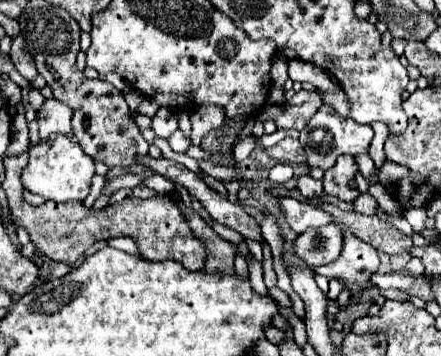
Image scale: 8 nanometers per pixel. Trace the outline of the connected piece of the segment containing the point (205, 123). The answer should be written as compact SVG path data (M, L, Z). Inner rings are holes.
M203 105L203 107L197 107L191 111L191 125L193 125L193 131L191 131L191 141L197 145L201 143L201 135L215 127L219 127L223 123L223 109L215 107L215 105Z

